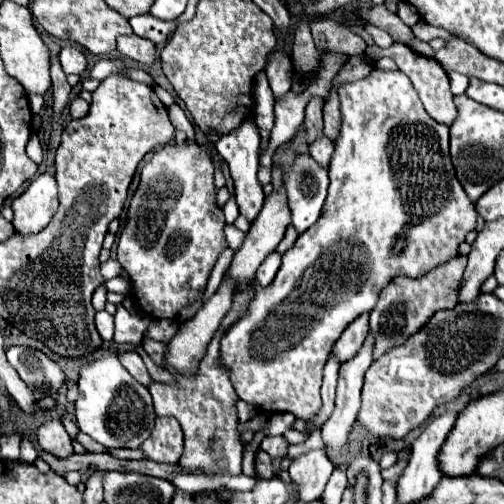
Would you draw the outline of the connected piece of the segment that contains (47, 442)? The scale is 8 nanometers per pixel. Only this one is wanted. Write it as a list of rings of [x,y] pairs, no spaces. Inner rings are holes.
[[[50,418],[44,424],[38,426],[36,430],[36,438],[42,450],[52,452],[58,458],[64,458],[68,454],[72,454],[72,438],[68,436],[68,432],[64,430],[64,426],[60,424],[58,418]]]

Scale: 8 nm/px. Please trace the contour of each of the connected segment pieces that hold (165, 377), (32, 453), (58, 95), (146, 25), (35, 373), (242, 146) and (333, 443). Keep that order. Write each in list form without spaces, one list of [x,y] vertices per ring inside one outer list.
[[[140,344],[136,346],[136,351],[143,359],[147,370],[154,381],[175,384],[176,381],[174,375],[171,374],[168,370],[156,365]]]
[[[22,440],[22,454],[20,454],[20,460],[24,462],[24,464],[32,464],[36,458],[38,458],[38,452],[36,452],[36,448],[34,448],[34,444],[30,442],[30,440]]]
[[[50,56],[50,74],[52,74],[52,96],[54,96],[54,112],[60,114],[62,108],[68,104],[70,84],[66,82],[66,74],[58,62],[58,56]]]
[[[142,14],[142,16],[134,16],[130,20],[130,26],[134,34],[148,38],[154,44],[160,44],[160,42],[166,42],[166,38],[172,34],[172,30],[176,28],[176,22],[162,22],[152,14]]]
[[[12,346],[6,352],[8,362],[14,366],[18,376],[28,384],[28,386],[40,386],[40,388],[50,388],[52,392],[58,390],[64,382],[64,372],[60,366],[46,356],[44,352],[28,346]]]
[[[246,118],[236,130],[222,136],[216,144],[216,150],[230,166],[230,174],[232,174],[234,188],[236,188],[234,196],[236,196],[236,202],[240,206],[240,212],[252,222],[264,204],[264,192],[262,192],[262,186],[254,174],[254,170],[258,172],[258,154],[260,154],[260,132],[258,132],[254,118]]]
[[[368,332],[366,334],[366,340],[362,344],[362,348],[358,350],[358,354],[344,362],[340,366],[340,378],[338,378],[338,390],[336,390],[336,410],[334,414],[328,418],[328,422],[322,426],[322,440],[324,440],[324,448],[328,450],[328,454],[332,456],[340,456],[342,450],[348,446],[348,434],[356,422],[356,416],[358,416],[358,410],[360,410],[360,404],[362,404],[362,398],[360,398],[360,392],[362,392],[362,382],[364,382],[364,374],[366,370],[370,368],[372,364],[372,352],[374,352],[374,332]]]

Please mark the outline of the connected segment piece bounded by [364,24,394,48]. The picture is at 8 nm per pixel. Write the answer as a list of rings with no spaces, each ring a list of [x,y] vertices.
[[[366,24],[366,28],[364,28],[370,36],[372,36],[372,40],[374,40],[374,44],[376,46],[380,46],[380,48],[388,48],[388,46],[392,46],[394,44],[394,40],[392,40],[392,36],[386,32],[386,30],[382,30],[382,28],[378,28],[378,26],[372,26],[372,24]]]

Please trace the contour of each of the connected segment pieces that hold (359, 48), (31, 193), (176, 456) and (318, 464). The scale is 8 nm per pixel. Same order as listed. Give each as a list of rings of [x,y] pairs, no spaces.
[[[318,18],[310,24],[312,36],[318,48],[326,52],[342,52],[348,56],[360,56],[368,48],[366,42],[352,34],[346,26],[336,24],[332,18]]]
[[[47,173],[40,174],[24,194],[14,198],[14,228],[16,232],[28,236],[42,230],[58,210],[58,190],[56,178]]]
[[[156,418],[156,426],[150,434],[150,438],[140,446],[140,450],[146,454],[148,460],[154,462],[166,462],[176,464],[182,456],[182,428],[176,422],[176,418]]]
[[[310,450],[292,460],[288,472],[292,482],[300,488],[300,500],[312,502],[322,496],[324,486],[334,470],[334,464],[324,450]]]

